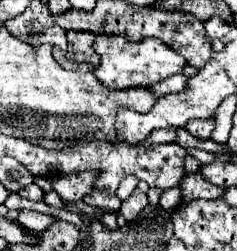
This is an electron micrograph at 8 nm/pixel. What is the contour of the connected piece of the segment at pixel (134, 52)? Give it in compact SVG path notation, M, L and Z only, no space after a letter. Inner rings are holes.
M96 36L92 48L100 56L100 64L94 70L96 78L112 88L112 90L124 90L124 88L134 88L134 86L152 86L172 74L182 72L186 66L184 58L168 48L164 42L158 42L156 38L144 38L142 42L128 42L124 38L110 38L110 36Z

